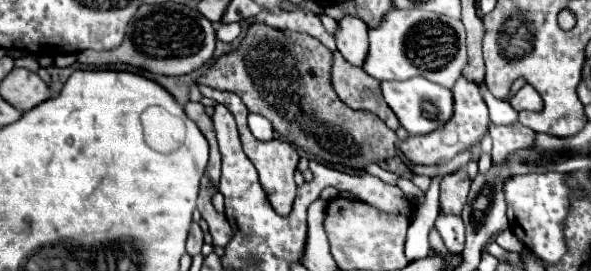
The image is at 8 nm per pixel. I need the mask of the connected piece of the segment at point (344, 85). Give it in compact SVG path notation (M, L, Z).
M335 51L333 55L333 89L337 91L339 99L353 109L365 109L379 115L389 129L397 131L401 125L379 91L381 81L367 75L361 67L347 63L343 55L339 55L339 51Z

